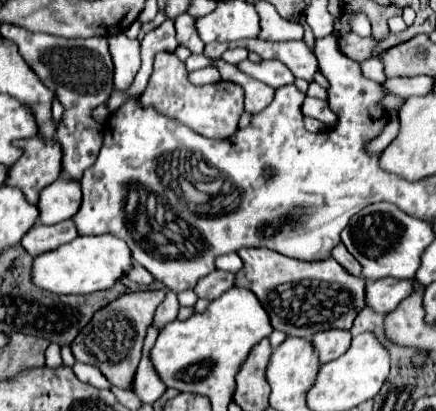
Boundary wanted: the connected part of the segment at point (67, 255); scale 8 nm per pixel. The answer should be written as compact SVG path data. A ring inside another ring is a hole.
M95 235L95 237L77 237L71 243L65 243L49 253L35 257L33 261L33 283L45 291L69 295L69 293L93 293L109 289L117 279L125 277L133 265L131 251L123 239L115 235Z

